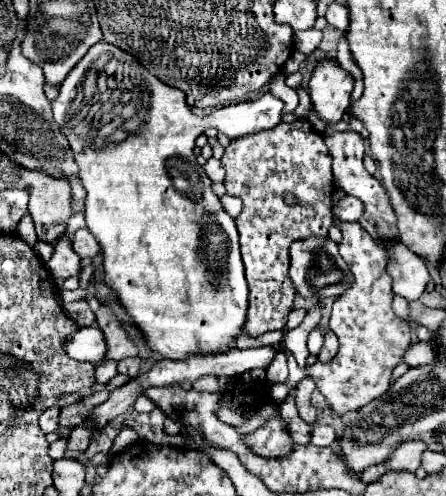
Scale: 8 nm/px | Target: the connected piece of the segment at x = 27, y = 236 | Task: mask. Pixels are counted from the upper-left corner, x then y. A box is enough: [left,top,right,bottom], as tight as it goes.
[18,215,38,247]

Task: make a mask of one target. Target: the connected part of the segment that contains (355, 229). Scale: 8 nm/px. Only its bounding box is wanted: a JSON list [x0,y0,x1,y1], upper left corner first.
[270,223,412,415]

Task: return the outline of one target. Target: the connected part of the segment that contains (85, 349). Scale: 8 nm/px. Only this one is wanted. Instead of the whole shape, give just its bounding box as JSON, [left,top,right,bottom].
[64,327,104,365]

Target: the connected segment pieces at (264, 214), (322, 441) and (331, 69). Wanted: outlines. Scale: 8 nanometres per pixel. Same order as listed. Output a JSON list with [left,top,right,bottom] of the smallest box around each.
[[222,119,332,337],[312,425,336,447],[308,59,354,127]]

